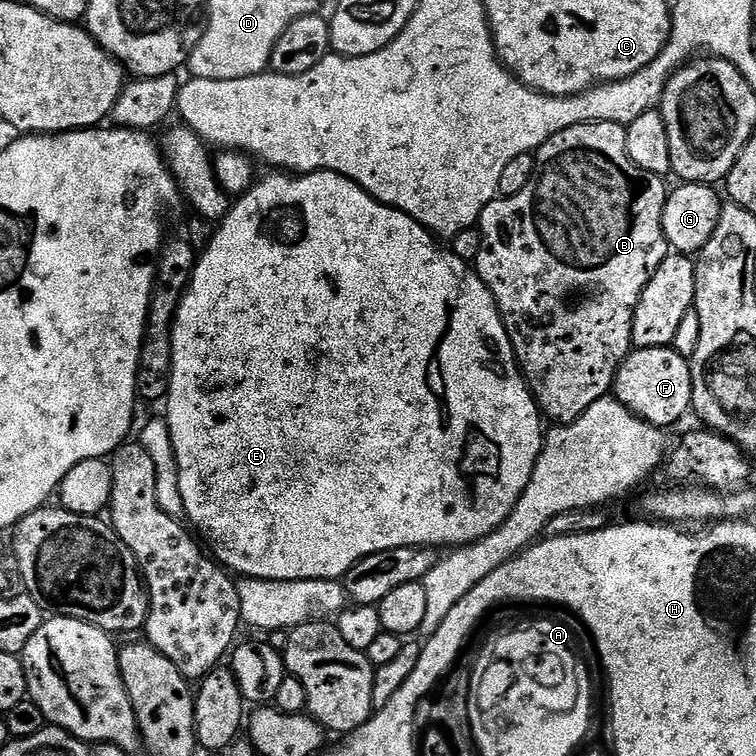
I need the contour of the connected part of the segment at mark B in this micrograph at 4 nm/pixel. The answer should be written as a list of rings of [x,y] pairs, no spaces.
[[[597,120],[595,124],[579,124],[578,126],[570,126],[566,130],[562,130],[558,134],[554,134],[549,138],[544,145],[535,153],[536,157],[536,173],[530,182],[530,186],[526,186],[526,190],[522,190],[522,194],[514,194],[513,196],[506,196],[490,201],[482,210],[480,215],[480,237],[482,238],[482,250],[478,254],[478,258],[474,262],[476,272],[482,278],[482,282],[490,290],[490,294],[496,299],[496,305],[500,311],[500,317],[504,319],[504,325],[508,331],[508,337],[512,343],[512,349],[516,352],[516,359],[520,362],[520,370],[524,373],[525,380],[528,381],[528,389],[532,391],[532,396],[536,400],[536,405],[540,407],[541,413],[545,417],[552,419],[553,425],[559,426],[562,424],[573,424],[578,418],[582,418],[582,414],[586,414],[586,410],[590,410],[590,406],[594,406],[594,402],[605,399],[613,391],[616,383],[616,371],[620,369],[620,363],[628,357],[628,353],[633,351],[634,345],[632,342],[632,319],[634,318],[634,310],[638,306],[638,298],[642,298],[642,290],[646,286],[646,282],[650,282],[650,278],[654,274],[654,270],[658,270],[658,266],[662,266],[662,262],[670,255],[668,247],[668,240],[664,236],[664,227],[662,226],[662,214],[664,207],[668,201],[668,194],[670,191],[669,185],[666,183],[665,177],[655,176],[650,174],[650,170],[642,170],[634,162],[634,158],[630,158],[630,150],[626,150],[626,134],[627,127],[622,124],[615,124],[614,122],[606,122],[605,120]]]

